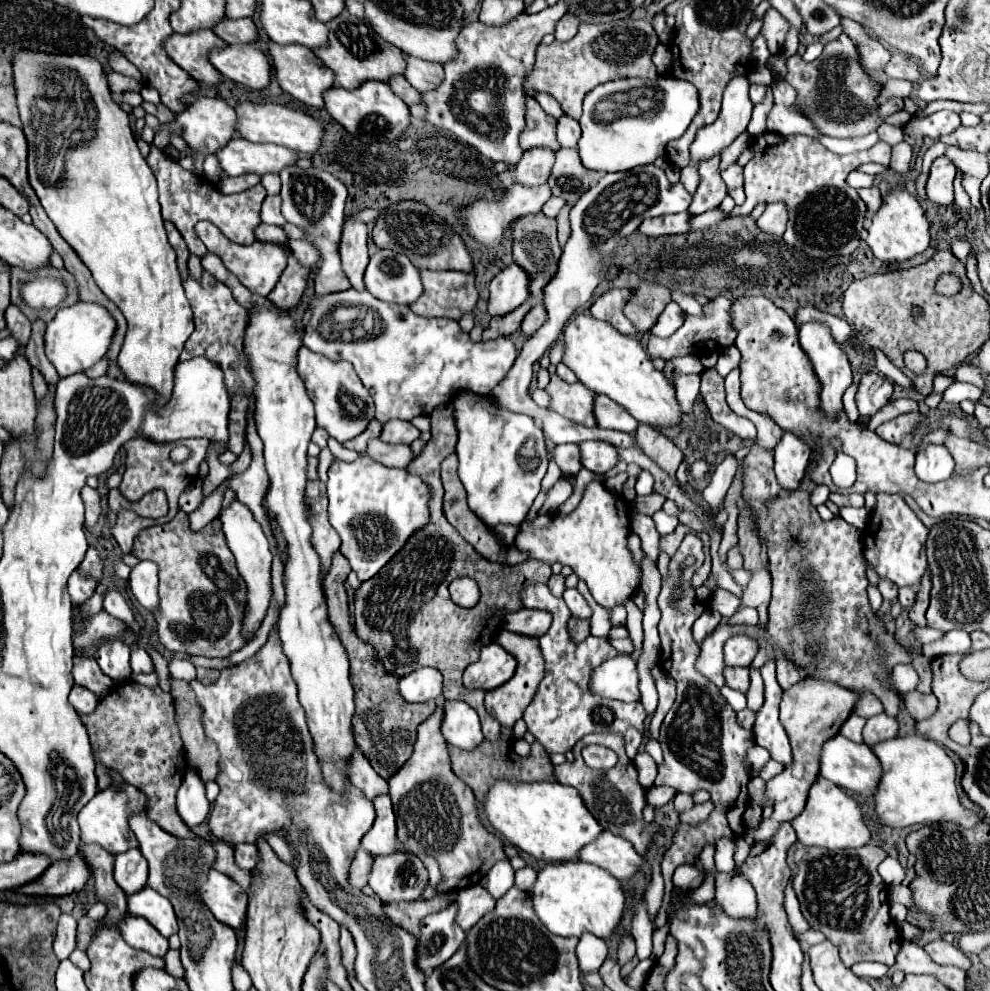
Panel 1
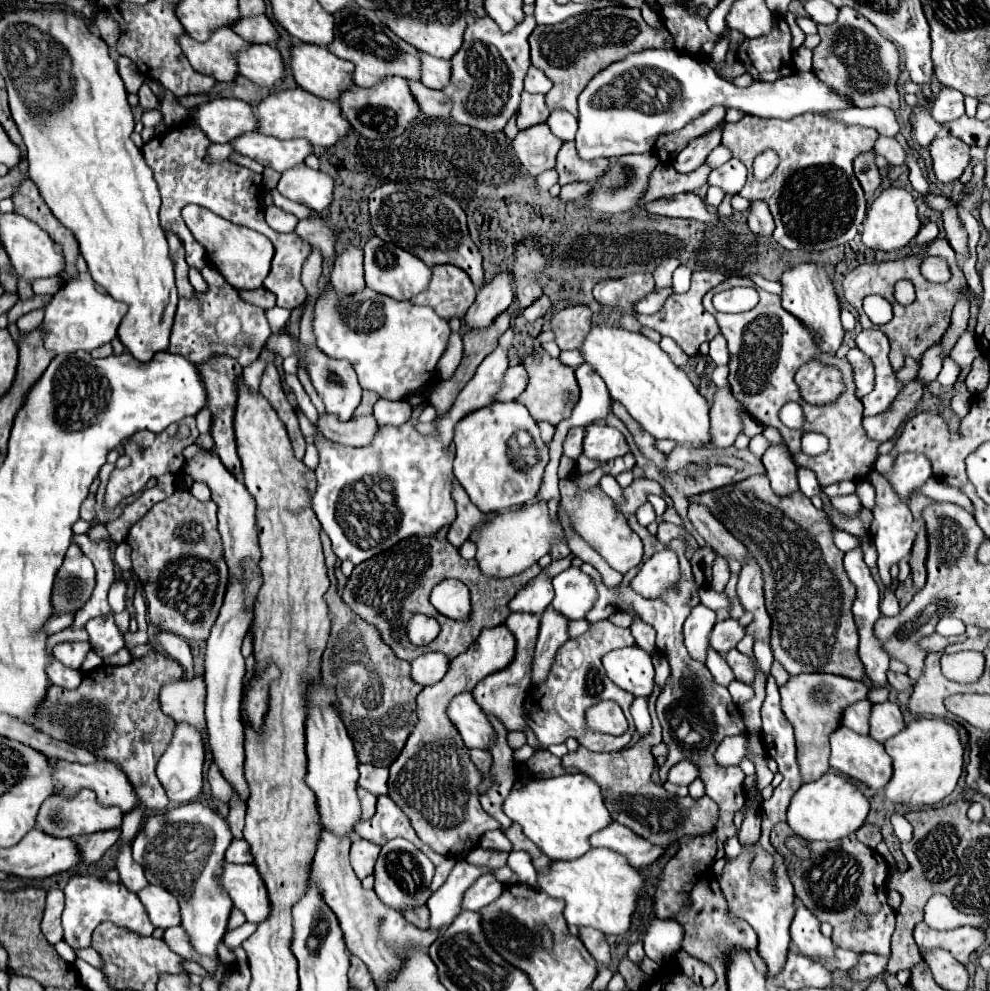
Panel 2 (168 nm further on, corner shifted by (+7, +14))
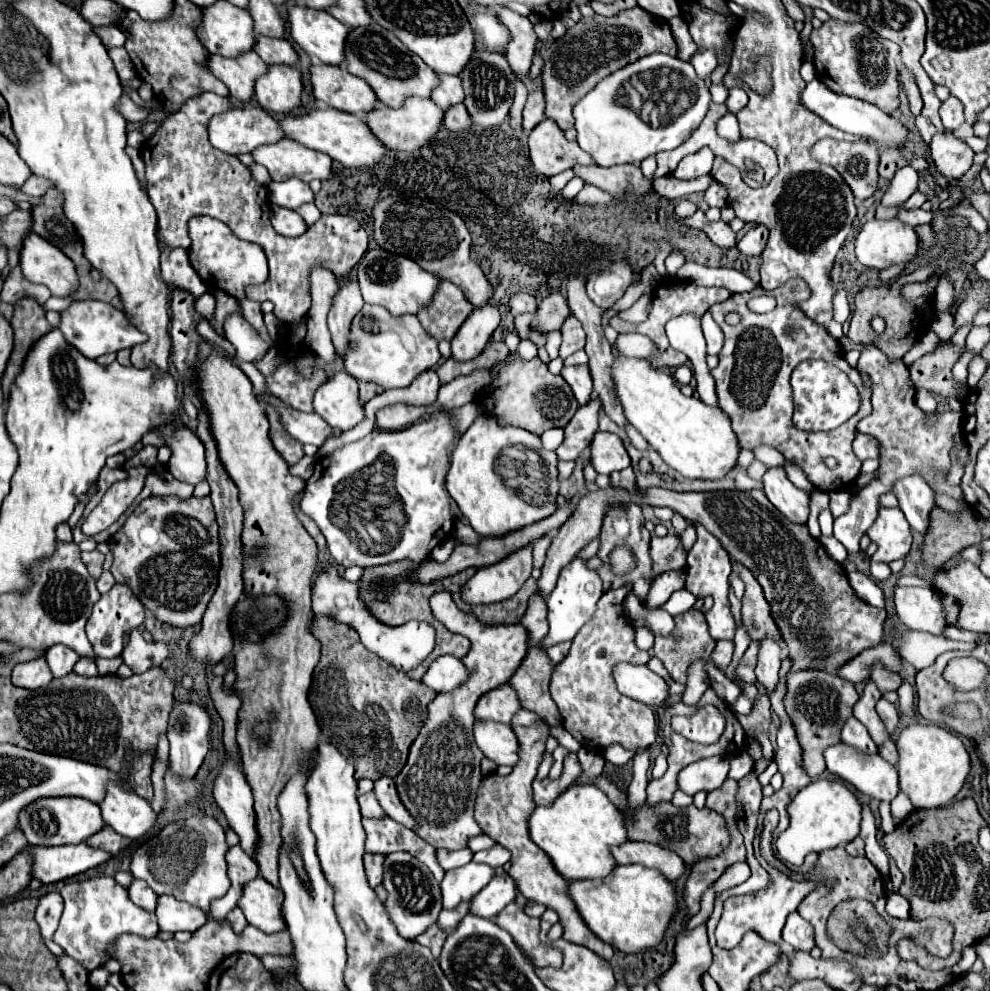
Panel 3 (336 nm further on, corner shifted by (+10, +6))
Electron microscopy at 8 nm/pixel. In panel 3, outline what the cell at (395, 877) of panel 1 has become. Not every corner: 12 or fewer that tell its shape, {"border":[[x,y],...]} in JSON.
{"border":[[410,853],[384,861],[386,909],[404,939],[442,911],[440,885]]}

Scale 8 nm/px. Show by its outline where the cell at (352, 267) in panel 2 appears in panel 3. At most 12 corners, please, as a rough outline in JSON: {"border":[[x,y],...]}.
{"border":[[346,279],[328,313],[336,355],[350,347],[350,323],[364,301]]}

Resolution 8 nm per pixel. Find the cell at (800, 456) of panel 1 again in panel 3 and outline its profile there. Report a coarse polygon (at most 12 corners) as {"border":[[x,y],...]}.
{"border":[[782,467],[768,469],[764,493],[792,523],[810,515],[810,493]]}

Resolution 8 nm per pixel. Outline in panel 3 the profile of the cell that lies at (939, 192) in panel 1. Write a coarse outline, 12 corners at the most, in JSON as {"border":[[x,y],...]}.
{"border":[[950,131],[936,133],[930,155],[936,169],[958,181],[974,151]]}

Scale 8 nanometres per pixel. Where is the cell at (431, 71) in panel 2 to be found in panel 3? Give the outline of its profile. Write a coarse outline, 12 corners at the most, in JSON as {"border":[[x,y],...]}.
{"border":[[440,75],[430,97],[444,111],[464,101],[462,79]]}

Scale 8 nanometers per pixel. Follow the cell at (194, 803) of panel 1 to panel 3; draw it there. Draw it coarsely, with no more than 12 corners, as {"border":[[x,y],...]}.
{"border":[[190,701],[168,721],[170,767],[192,777],[208,749],[212,719]]}

